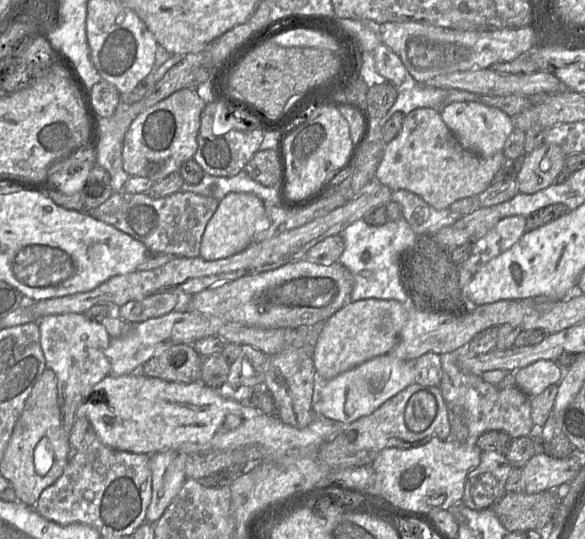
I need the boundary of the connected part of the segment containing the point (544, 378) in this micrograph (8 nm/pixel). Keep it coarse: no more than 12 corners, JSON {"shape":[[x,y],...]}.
{"shape":[[538,360],[513,373],[514,384],[530,397],[559,384],[564,372]]}

